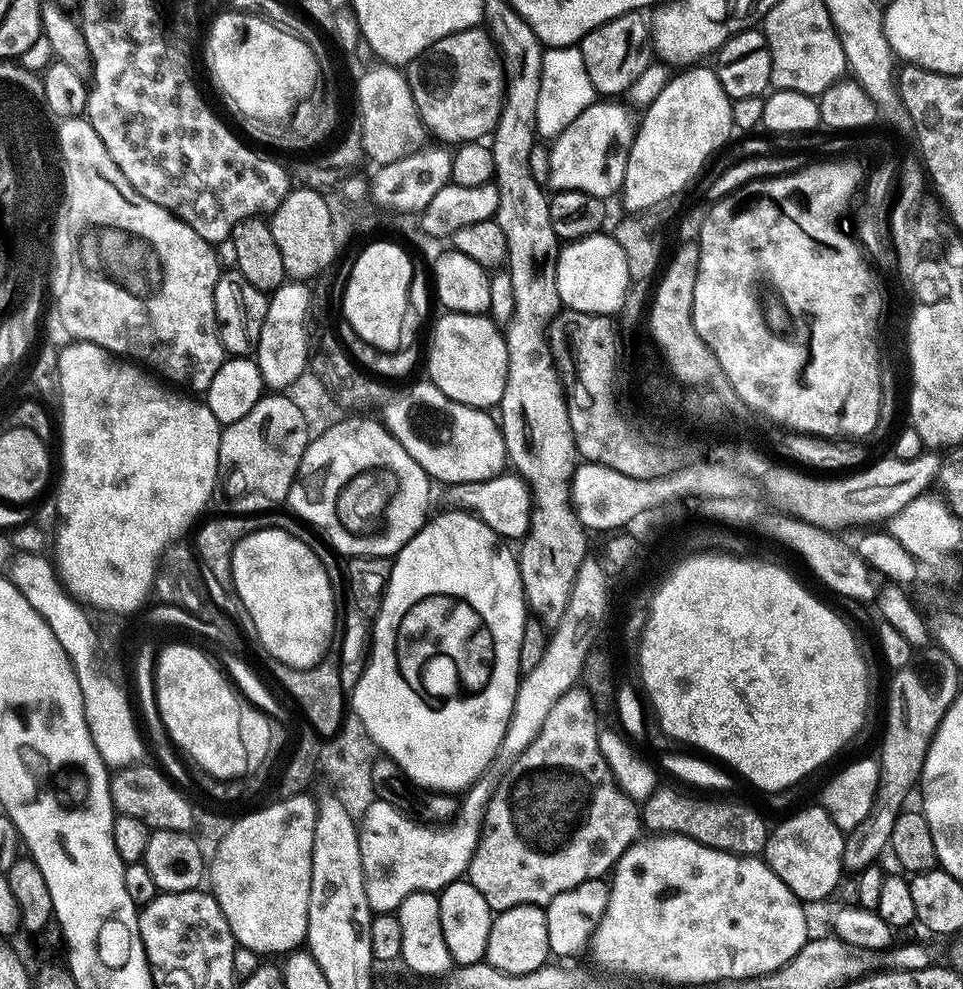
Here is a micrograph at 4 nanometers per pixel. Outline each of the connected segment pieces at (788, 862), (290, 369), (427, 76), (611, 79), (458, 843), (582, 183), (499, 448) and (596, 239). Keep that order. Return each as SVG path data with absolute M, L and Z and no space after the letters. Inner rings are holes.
M804 808L769 831L762 859L800 901L824 900L837 891L846 872L843 866L845 835L843 830L834 826L834 818L830 818L824 808Z
M285 281L283 286L275 289L268 299L265 321L262 322L259 334L258 346L254 353L254 359L259 372L262 374L264 385L274 392L282 392L288 389L297 378L306 372L310 360L310 348L308 352L308 317L311 313L311 287L303 281Z
M487 28L458 30L434 42L407 65L406 75L425 129L440 139L437 141L459 146L483 141L495 132L504 109L506 77L504 57Z
M627 12L610 22L596 27L580 43L583 61L591 84L599 95L625 93L643 70L652 62L650 28L645 15ZM644 16L644 18L643 18Z
M375 799L361 813L357 823L366 898L376 914L395 913L400 903L410 894L438 894L447 884L461 879L467 873L474 850L480 841L476 826L482 826L478 823L478 812L466 806L466 810L459 809L462 816L454 815L449 826L436 831L432 829L435 827L416 821L383 799Z
M591 104L562 134L551 141L550 174L547 187L557 192L585 192L609 198L624 186L628 151L632 148L634 120L620 104Z
M430 382L416 384L405 390L401 396L393 395L382 409L382 423L393 438L403 446L406 454L426 470L433 481L441 480L444 486L465 484L466 482L482 482L501 475L508 464L508 451L504 445L504 435L500 432L497 417L491 411L482 408L462 406L462 402L454 402L438 390Z
M593 234L580 240L569 240L561 247L558 258L558 298L565 309L609 318L620 312L630 283L626 270L626 254L622 254L622 246L618 246L615 235L604 235Z

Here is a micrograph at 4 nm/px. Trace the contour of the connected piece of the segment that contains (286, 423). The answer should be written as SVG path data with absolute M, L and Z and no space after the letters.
M265 394L260 397L254 410L250 410L250 414L238 418L238 422L223 425L216 479L219 495L224 495L224 504L228 507L225 509L232 514L259 514L279 509L287 501L309 439L306 421L300 409L286 394Z

